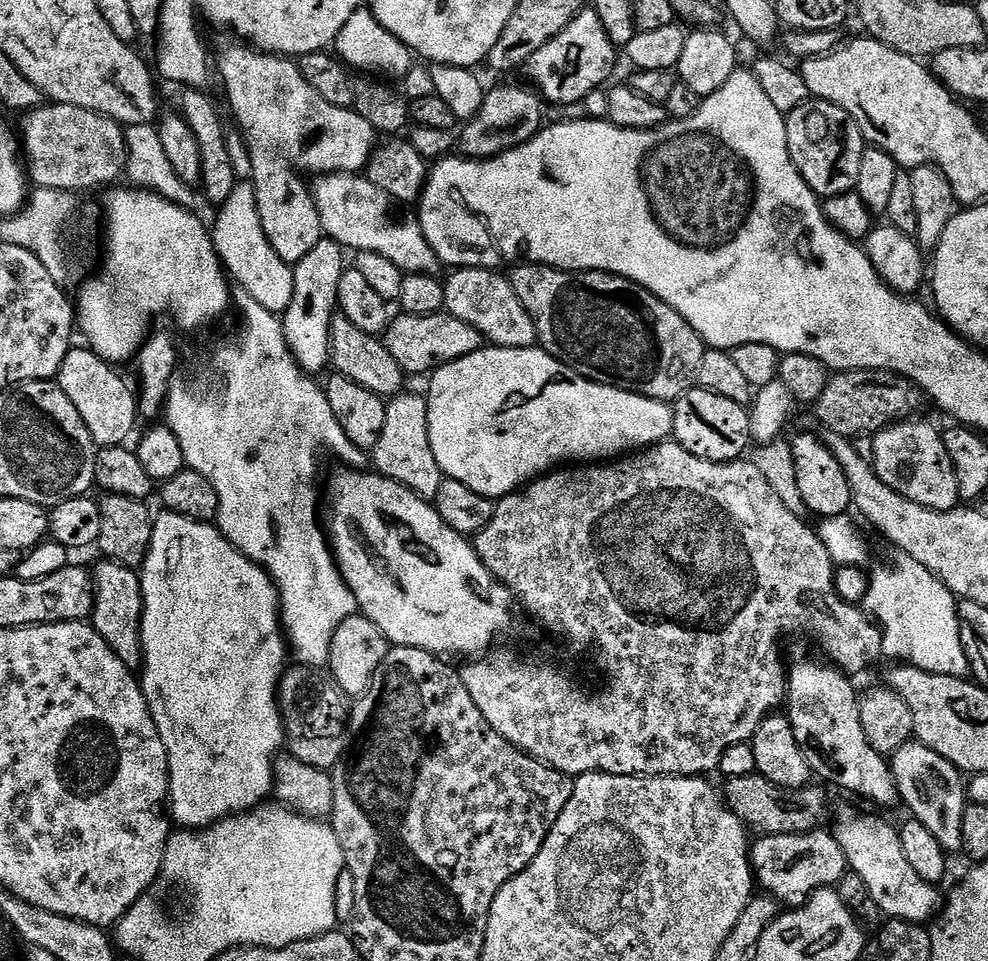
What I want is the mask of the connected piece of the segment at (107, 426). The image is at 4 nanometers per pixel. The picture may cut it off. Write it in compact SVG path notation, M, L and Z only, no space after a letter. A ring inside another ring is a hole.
M73 346L69 348L66 358L60 367L58 383L60 389L66 394L66 398L74 404L74 410L82 418L86 430L90 434L93 445L97 449L119 448L129 443L132 431L136 428L138 421L138 409L136 407L137 393L128 389L128 384L119 376L117 369L107 361L95 356L91 349L86 346Z

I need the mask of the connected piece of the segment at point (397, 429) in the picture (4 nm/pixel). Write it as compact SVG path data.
M406 393L394 396L385 405L386 419L382 434L372 449L373 467L379 475L406 486L430 502L436 498L444 475L430 446L427 399L423 395Z

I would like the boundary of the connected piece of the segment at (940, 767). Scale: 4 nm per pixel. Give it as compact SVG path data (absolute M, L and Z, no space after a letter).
M909 742L893 752L890 757L892 769L892 782L895 791L904 799L904 804L909 808L911 819L922 822L938 846L944 848L945 853L959 853L962 844L962 818L966 807L966 780L942 754L934 754L919 742Z

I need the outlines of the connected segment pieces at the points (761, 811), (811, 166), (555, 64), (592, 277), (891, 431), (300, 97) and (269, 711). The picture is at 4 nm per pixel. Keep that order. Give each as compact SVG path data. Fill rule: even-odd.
M758 774L742 778L727 778L723 781L722 795L728 809L753 833L765 836L801 836L817 831L828 812L828 796L817 786L799 788L790 792L774 786ZM756 831L756 832L755 832Z
M806 102L802 107L787 113L786 142L792 165L817 198L830 201L836 196L855 192L866 145L864 137L847 116L839 111Z
M581 10L538 54L534 54L526 65L526 72L536 83L535 91L545 101L552 104L576 104L583 102L588 95L601 87L603 80L612 72L614 49L609 43L602 24L594 10Z
M520 262L513 268L516 269L510 272L512 293L530 314L539 347L582 379L665 402L679 400L693 387L706 345L669 304L655 298L635 300L617 277L606 272L569 274L558 268L546 268L543 264L531 262Z
M901 422L875 433L871 465L876 476L902 498L935 512L948 512L961 503L961 498L950 454L946 454L944 437L941 429L936 429L934 425L916 423Z
M249 47L228 48L220 56L220 76L224 79L224 92L232 107L232 116L248 143L248 156L252 159L250 183L256 191L257 212L261 228L269 240L274 254L285 265L294 266L322 238L316 204L312 201L309 185L296 177L296 172L313 172L313 177L329 174L360 174L365 171L374 149L374 131L364 118L352 108L336 108L321 100L304 80L300 69L291 59L265 56Z
M164 510L161 511L161 516L155 517L152 525L152 541L148 547L148 553L144 559L142 567L139 569L140 590L144 595L144 613L140 618L140 647L142 649L142 671L139 673L140 688L144 691L144 697L148 703L150 714L154 718L154 726L158 730L158 734L162 738L162 746L166 746L166 758L168 759L168 798L166 801L167 807L170 809L170 816L173 821L176 820L181 829L184 830L199 830L208 828L211 824L217 824L220 820L225 820L228 816L234 816L241 812L250 812L253 808L259 808L265 803L264 800L273 791L272 787L272 766L281 751L282 745L285 743L286 737L284 734L285 721L280 714L280 705L278 703L278 689L280 687L280 677L285 671L286 663L284 664L284 652L286 656L286 640L282 635L282 621L278 611L278 597L276 588L272 580L259 565L248 560L240 551L238 551L228 540L224 539L220 534L220 529L208 522L191 520L185 516L179 516L173 512Z

